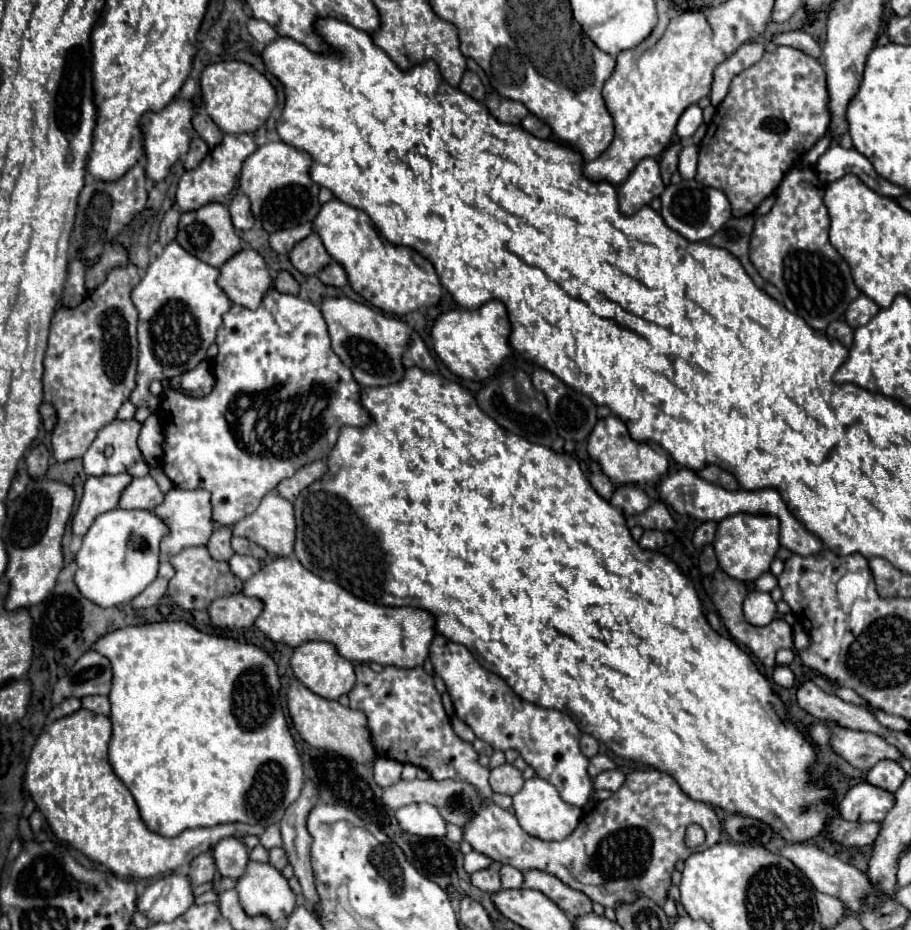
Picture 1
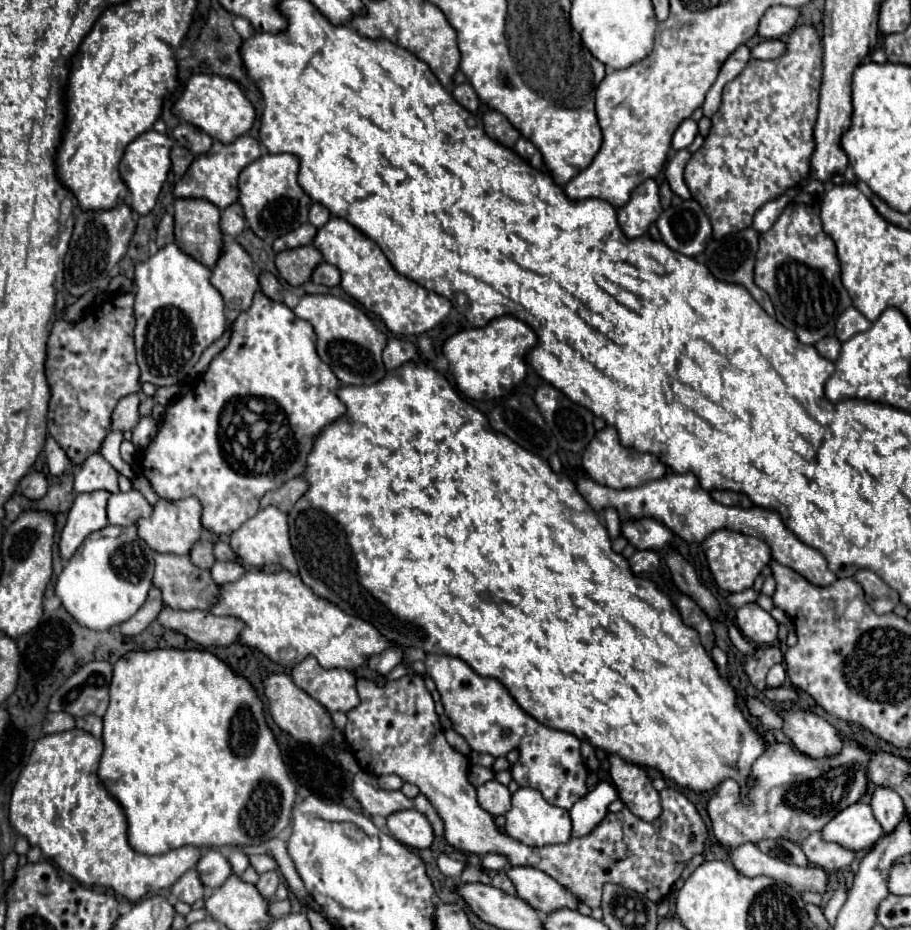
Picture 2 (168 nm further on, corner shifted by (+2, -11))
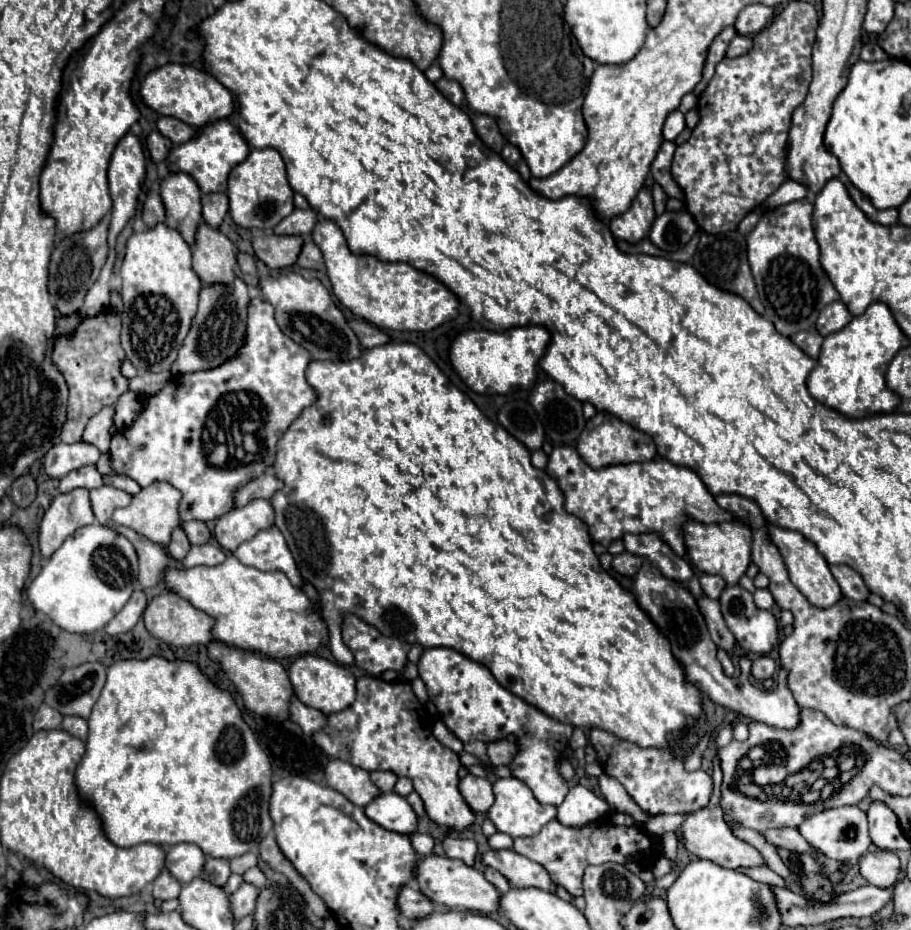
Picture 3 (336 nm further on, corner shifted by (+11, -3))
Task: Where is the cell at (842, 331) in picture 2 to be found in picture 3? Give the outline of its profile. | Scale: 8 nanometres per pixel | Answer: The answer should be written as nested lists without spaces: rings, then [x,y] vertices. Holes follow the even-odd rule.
[[[837,300],[837,302],[831,302],[829,306],[825,306],[825,310],[821,310],[815,326],[821,336],[829,336],[829,334],[841,330],[843,326],[847,326],[851,322],[851,318],[853,316],[845,308],[845,304]]]

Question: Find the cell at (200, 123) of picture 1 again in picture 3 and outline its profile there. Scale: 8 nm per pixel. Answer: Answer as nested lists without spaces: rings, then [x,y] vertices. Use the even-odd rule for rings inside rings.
[[[163,116],[163,118],[157,120],[157,130],[177,146],[181,142],[187,142],[193,136],[195,128],[185,124],[185,122],[181,122],[181,120],[177,120],[177,118]]]

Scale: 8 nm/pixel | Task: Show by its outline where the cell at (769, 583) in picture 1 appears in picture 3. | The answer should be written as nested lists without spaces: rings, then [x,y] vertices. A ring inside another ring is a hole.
[[[699,574],[699,582],[701,588],[705,592],[705,596],[717,600],[725,588],[725,580],[721,576],[711,576],[711,574]]]

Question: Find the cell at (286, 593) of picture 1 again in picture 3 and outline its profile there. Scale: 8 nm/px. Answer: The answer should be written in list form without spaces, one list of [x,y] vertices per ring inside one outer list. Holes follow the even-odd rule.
[[[233,554],[217,566],[169,568],[165,572],[165,588],[215,620],[211,630],[215,640],[243,650],[263,652],[279,660],[315,652],[329,642],[325,620],[301,588],[293,586],[279,570],[263,572],[245,566]]]

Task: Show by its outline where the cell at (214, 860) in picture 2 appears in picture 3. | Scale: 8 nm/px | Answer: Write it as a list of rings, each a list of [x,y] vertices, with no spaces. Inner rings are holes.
[[[175,844],[165,852],[165,868],[181,882],[187,884],[201,876],[205,864],[205,854],[195,844]]]

